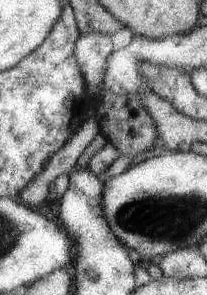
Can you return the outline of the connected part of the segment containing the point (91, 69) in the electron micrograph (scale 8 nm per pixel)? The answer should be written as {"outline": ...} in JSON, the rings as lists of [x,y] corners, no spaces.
{"outline":[[[104,32],[84,34],[78,42],[77,58],[93,95],[100,93],[100,88],[105,82],[109,59],[114,52],[115,41],[110,34]]]}

